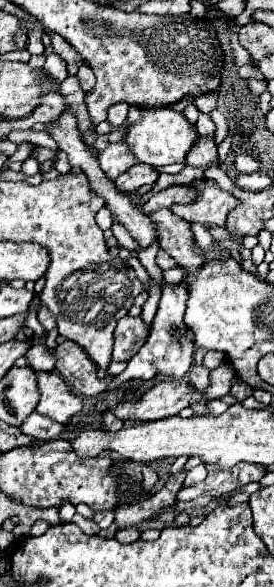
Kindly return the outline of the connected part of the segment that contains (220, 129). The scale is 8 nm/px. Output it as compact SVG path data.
M215 110L213 114L211 114L211 120L215 122L215 137L214 142L219 146L225 138L227 138L227 132L229 132L229 128L227 128L227 122L225 122L225 116L219 112L219 110Z

